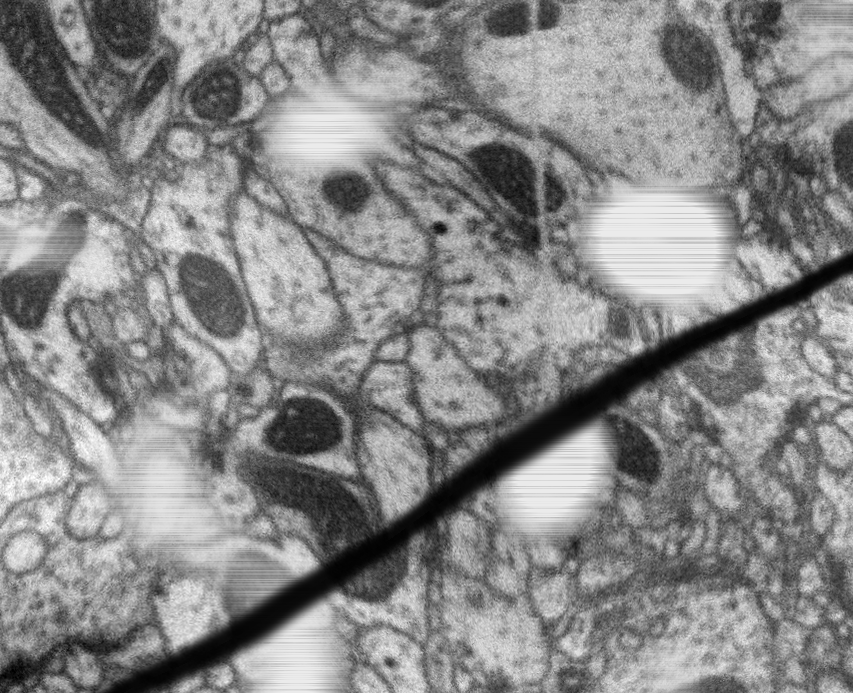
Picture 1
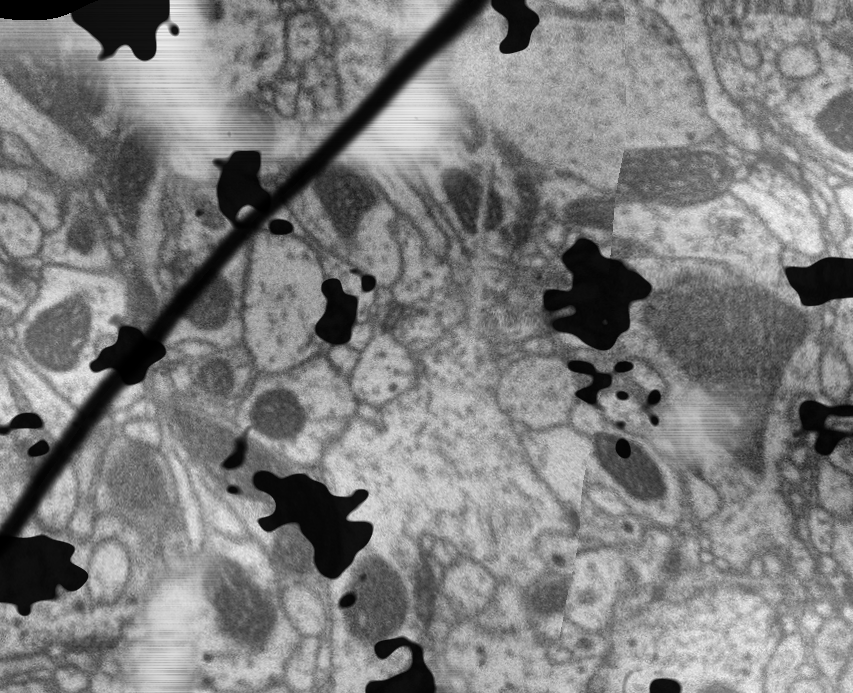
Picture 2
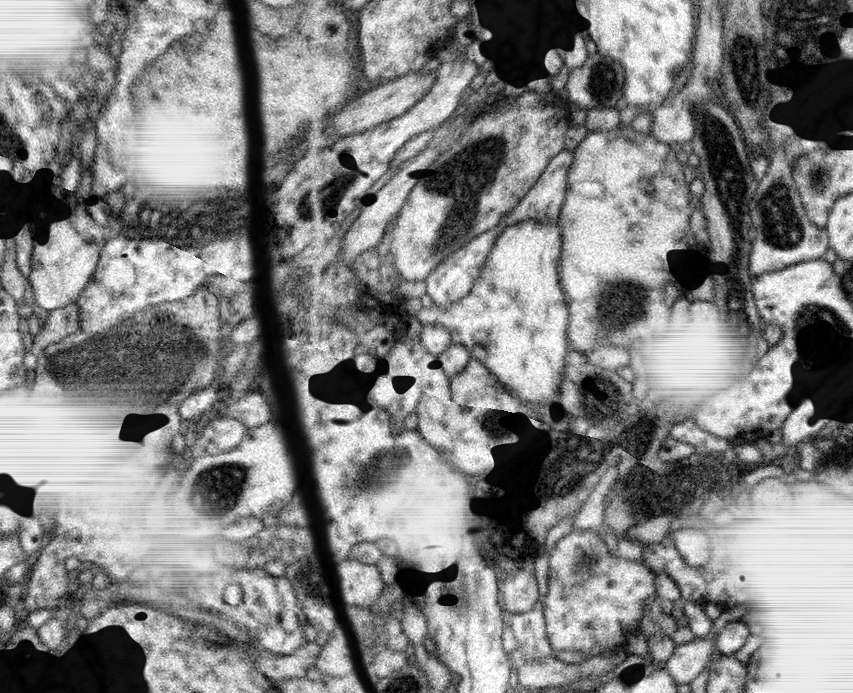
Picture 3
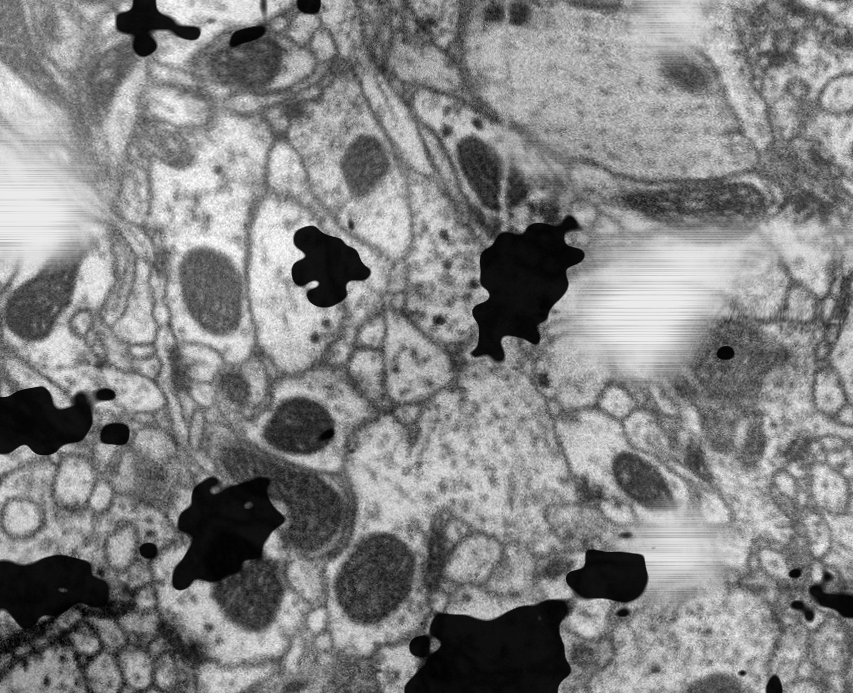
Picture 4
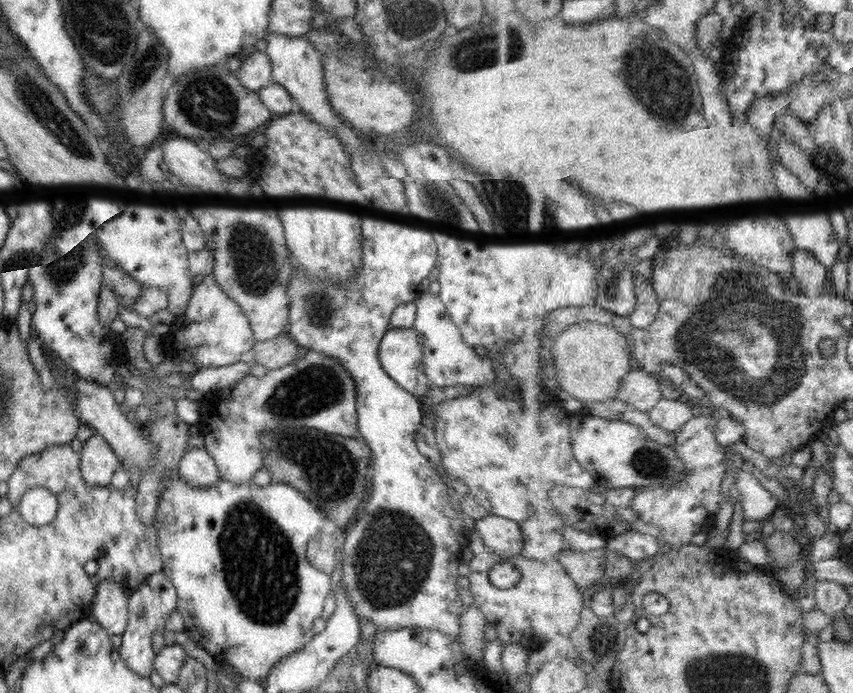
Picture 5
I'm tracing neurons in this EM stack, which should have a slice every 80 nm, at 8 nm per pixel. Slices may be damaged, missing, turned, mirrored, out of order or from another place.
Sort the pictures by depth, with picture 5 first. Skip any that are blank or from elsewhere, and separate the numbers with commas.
5, 1, 4, 2, 3

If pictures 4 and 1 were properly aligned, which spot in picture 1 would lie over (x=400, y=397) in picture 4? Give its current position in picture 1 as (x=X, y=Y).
(x=425, y=417)

